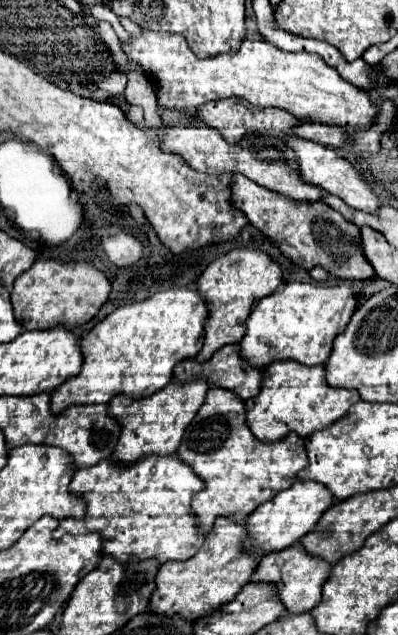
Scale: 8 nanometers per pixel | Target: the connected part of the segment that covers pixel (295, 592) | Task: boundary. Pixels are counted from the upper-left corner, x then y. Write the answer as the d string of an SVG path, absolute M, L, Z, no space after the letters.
M294 542L292 546L284 548L284 550L276 550L270 554L264 554L256 574L252 576L252 580L264 580L264 582L274 582L280 590L280 598L284 602L284 606L294 612L310 612L322 598L322 586L324 582L330 578L332 574L332 566L330 562L322 562L320 556L312 556L306 552L306 548L300 542Z

